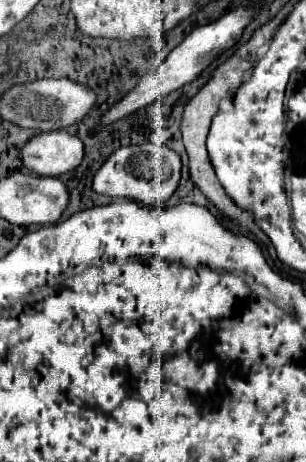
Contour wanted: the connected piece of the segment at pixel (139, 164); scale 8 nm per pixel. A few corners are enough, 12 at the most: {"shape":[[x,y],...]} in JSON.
{"shape":[[152,142],[114,150],[92,190],[148,206],[176,190],[180,156]]}

